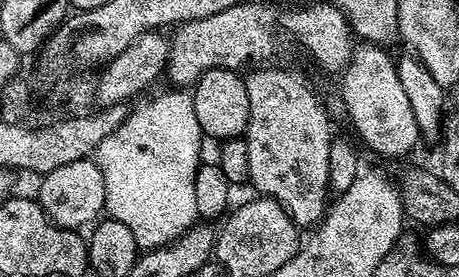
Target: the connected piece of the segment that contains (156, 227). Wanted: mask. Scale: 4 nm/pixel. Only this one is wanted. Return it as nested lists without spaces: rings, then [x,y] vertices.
[[[185,89],[169,90],[173,91],[167,92],[166,95],[157,96],[150,103],[143,104],[142,107],[134,106],[130,110],[129,116],[123,121],[123,125],[119,125],[119,129],[115,129],[115,133],[111,133],[111,137],[104,139],[97,146],[95,152],[95,161],[101,166],[101,172],[105,181],[105,211],[107,212],[108,218],[127,225],[127,228],[131,229],[131,233],[134,234],[138,248],[141,249],[168,247],[170,243],[174,243],[180,235],[185,234],[190,227],[194,226],[199,219],[197,210],[195,209],[195,173],[203,162],[203,156],[201,156],[201,142],[203,142],[201,126],[195,117],[195,105],[193,104],[192,94]]]

